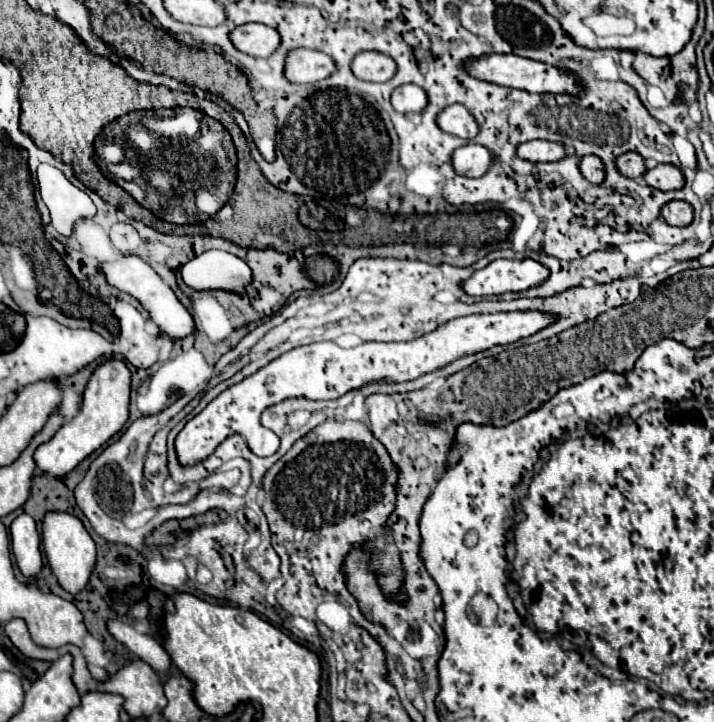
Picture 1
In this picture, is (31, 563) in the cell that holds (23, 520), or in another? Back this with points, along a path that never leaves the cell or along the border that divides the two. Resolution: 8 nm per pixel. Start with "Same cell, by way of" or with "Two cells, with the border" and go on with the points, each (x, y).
Same cell, by way of (18, 542)

